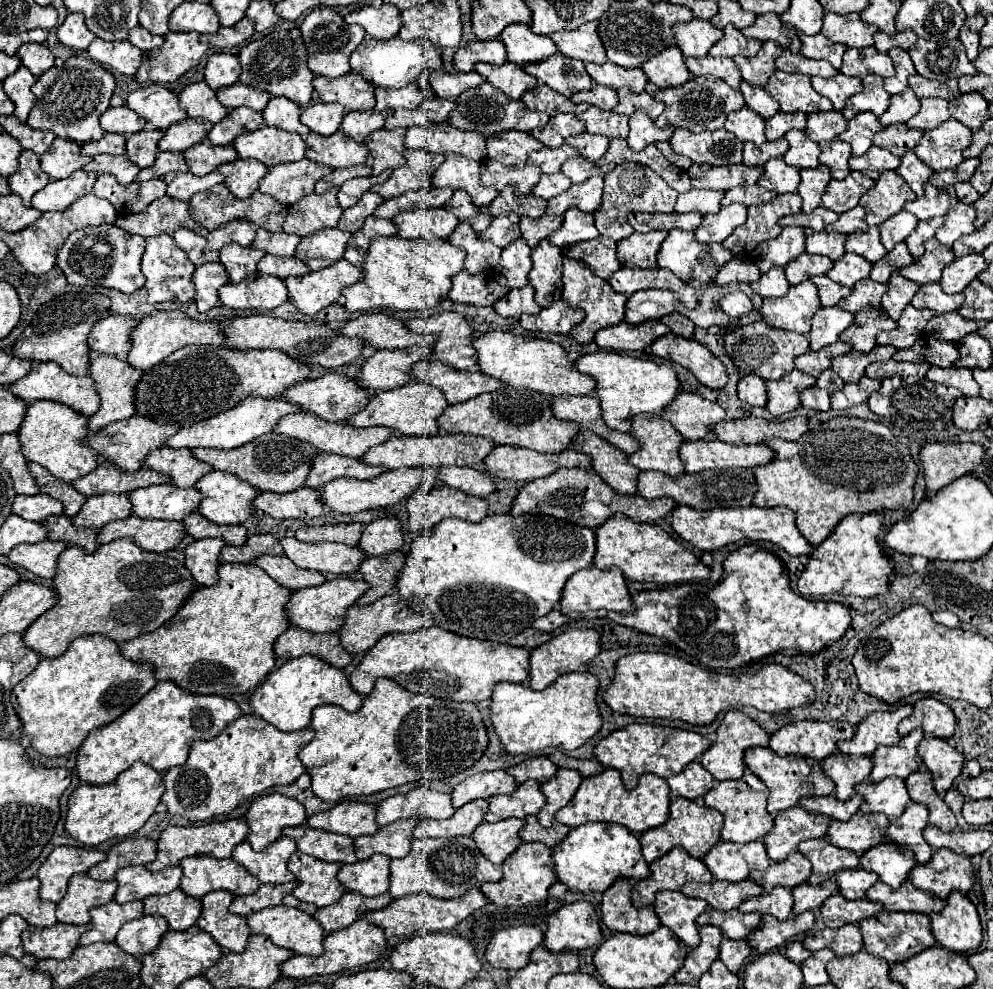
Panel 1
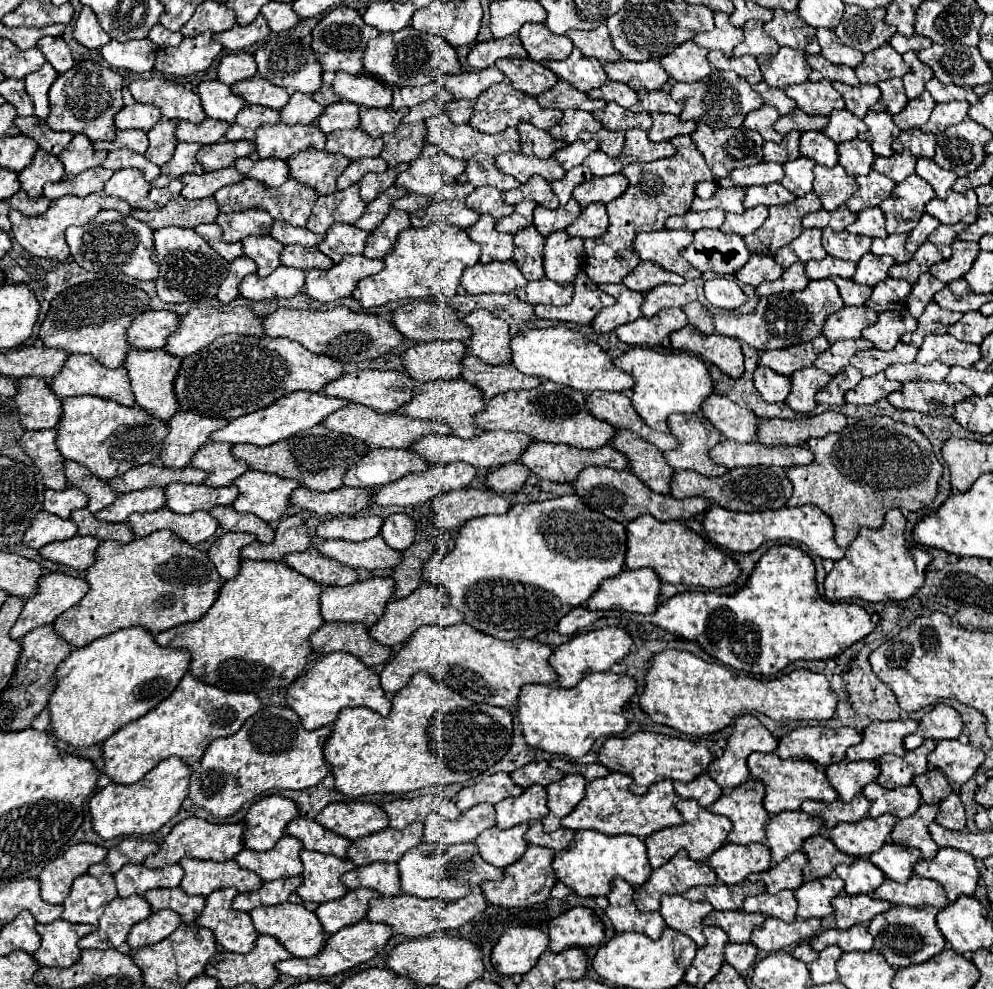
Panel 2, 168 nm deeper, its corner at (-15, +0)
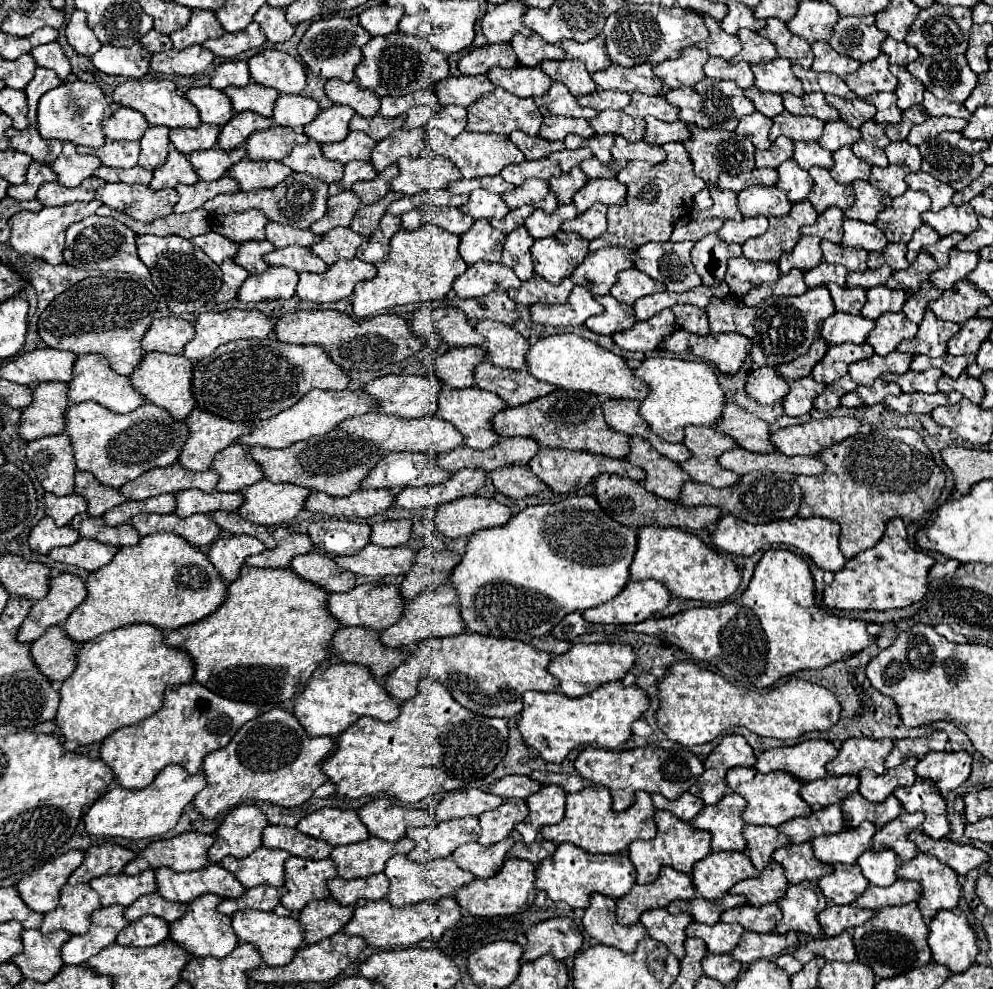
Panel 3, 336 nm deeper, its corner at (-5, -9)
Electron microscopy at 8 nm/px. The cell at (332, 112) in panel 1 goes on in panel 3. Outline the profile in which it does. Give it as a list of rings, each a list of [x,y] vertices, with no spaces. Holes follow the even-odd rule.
[[[333,105],[329,109],[323,109],[311,123],[303,127],[303,131],[321,145],[343,141],[349,135],[349,121],[353,115],[355,115],[353,109],[343,105]]]

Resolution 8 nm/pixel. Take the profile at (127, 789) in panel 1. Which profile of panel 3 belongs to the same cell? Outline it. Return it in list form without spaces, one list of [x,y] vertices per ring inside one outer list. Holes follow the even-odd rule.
[[[169,765],[159,771],[155,781],[141,791],[127,791],[113,787],[101,795],[85,815],[85,831],[91,837],[125,837],[125,839],[147,839],[157,837],[173,829],[183,813],[183,807],[205,787],[201,773],[189,775],[177,765]]]

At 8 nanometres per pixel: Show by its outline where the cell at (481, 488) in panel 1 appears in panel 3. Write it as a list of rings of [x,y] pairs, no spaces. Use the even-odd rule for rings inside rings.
[[[503,467],[491,473],[491,481],[499,493],[511,499],[523,499],[545,489],[545,485],[529,471],[529,467]]]

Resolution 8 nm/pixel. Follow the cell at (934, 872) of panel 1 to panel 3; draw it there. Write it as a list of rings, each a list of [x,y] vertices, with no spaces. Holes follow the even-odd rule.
[[[919,853],[913,861],[901,863],[897,869],[901,879],[913,879],[923,887],[919,909],[923,917],[935,917],[941,909],[955,909],[961,895],[957,873],[943,865],[937,857]]]

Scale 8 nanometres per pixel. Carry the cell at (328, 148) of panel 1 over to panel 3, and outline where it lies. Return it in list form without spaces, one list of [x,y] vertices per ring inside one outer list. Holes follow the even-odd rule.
[[[351,131],[343,141],[337,143],[325,143],[321,145],[323,155],[331,161],[339,161],[339,163],[349,163],[349,161],[369,161],[371,159],[371,151],[375,149],[377,141],[371,139],[369,135],[361,133],[361,131]]]

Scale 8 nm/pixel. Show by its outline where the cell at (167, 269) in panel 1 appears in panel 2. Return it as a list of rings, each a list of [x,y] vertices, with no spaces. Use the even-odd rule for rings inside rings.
[[[161,228],[153,232],[155,242],[155,260],[159,266],[157,292],[163,302],[199,302],[201,298],[217,296],[221,282],[227,278],[229,262],[223,260],[209,244],[189,228]]]

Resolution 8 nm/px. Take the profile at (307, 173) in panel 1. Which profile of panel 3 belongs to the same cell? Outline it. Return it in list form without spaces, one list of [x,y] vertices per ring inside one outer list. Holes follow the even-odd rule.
[[[315,141],[305,147],[293,147],[293,151],[281,163],[295,173],[307,173],[327,185],[343,177],[343,165],[323,157],[321,145]]]

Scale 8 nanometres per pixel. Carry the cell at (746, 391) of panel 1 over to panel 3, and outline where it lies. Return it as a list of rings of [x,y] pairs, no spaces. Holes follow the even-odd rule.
[[[755,367],[747,375],[747,395],[759,405],[773,405],[785,397],[789,385],[775,375],[773,367]]]

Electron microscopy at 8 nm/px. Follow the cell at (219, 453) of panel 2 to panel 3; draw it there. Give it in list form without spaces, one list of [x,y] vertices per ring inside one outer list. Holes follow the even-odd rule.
[[[233,443],[215,455],[213,469],[217,469],[219,473],[219,481],[215,487],[217,491],[241,491],[243,487],[261,481],[261,467],[245,457],[247,451],[249,447]]]

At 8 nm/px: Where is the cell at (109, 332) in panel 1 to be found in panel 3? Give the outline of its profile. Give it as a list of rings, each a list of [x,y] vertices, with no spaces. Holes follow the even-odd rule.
[[[161,317],[151,321],[147,333],[141,339],[141,349],[177,355],[191,337],[193,337],[193,325],[189,321],[175,317]]]

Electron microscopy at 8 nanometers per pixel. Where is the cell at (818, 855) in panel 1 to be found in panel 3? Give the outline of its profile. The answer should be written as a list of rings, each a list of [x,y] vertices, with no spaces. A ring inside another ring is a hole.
[[[791,843],[787,847],[777,849],[773,859],[785,867],[785,877],[789,883],[801,881],[819,881],[821,877],[833,873],[833,865],[825,865],[817,861],[811,843]]]

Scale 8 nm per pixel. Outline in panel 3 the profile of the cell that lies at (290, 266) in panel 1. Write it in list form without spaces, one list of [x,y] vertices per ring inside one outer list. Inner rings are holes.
[[[289,245],[283,249],[275,249],[265,255],[267,265],[283,265],[289,269],[295,269],[297,273],[309,271],[309,273],[325,273],[327,265],[311,255],[311,249],[299,247],[299,245]]]

